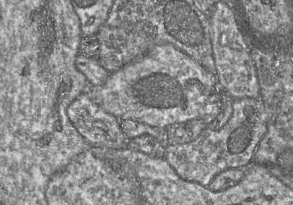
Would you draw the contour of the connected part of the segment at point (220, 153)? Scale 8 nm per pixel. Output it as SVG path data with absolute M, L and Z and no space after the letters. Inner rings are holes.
M261 97L234 99L232 116L223 128L213 130L206 127L191 142L169 144L164 158L182 179L208 186L218 174L227 169L246 169L250 166L256 148L266 134L267 124L268 113Z

